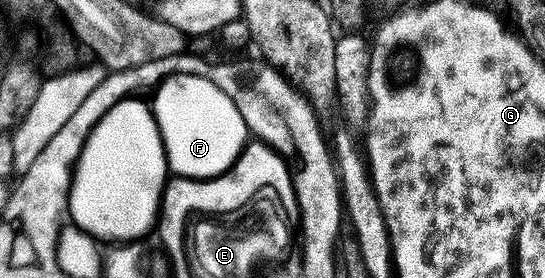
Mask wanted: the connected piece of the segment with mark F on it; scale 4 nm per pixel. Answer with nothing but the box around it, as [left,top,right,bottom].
[156,80,241,178]

